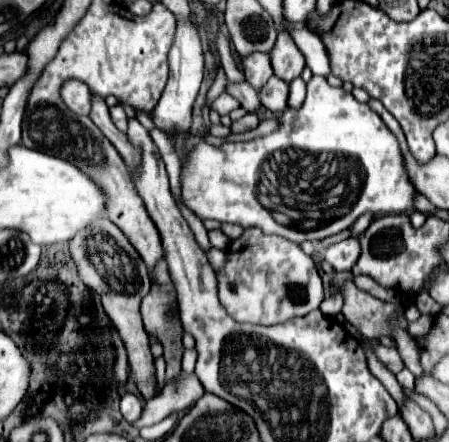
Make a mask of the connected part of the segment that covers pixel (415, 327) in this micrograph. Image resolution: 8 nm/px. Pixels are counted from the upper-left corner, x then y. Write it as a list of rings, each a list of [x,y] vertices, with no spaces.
[[[422,314],[416,322],[412,322],[408,326],[408,332],[416,334],[416,336],[422,336],[422,334],[426,334],[430,330],[430,326],[432,326],[432,316],[430,314]]]

